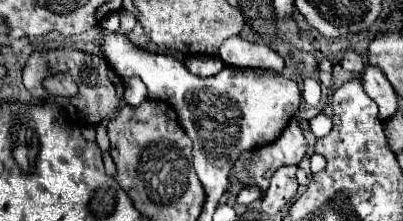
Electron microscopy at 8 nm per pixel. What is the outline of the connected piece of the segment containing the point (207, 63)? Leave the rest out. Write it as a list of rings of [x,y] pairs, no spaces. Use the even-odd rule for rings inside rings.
[[[194,55],[194,57],[186,57],[184,65],[200,77],[212,77],[214,73],[218,75],[224,69],[224,63],[218,57],[210,57],[210,55]]]

